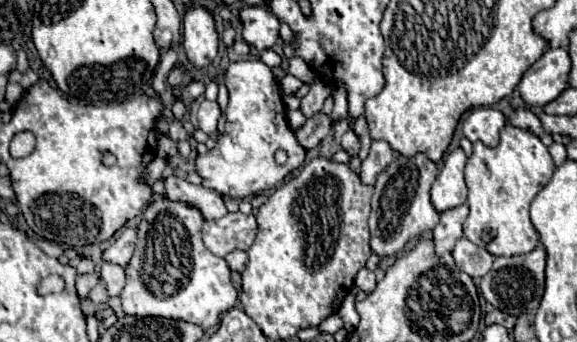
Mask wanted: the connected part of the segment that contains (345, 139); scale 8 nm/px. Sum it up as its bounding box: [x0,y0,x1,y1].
[342,129,360,157]

